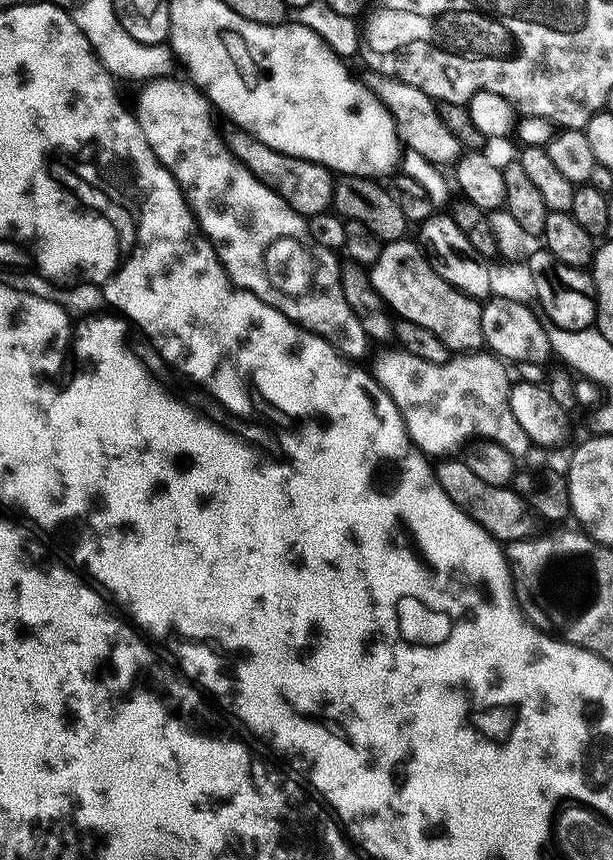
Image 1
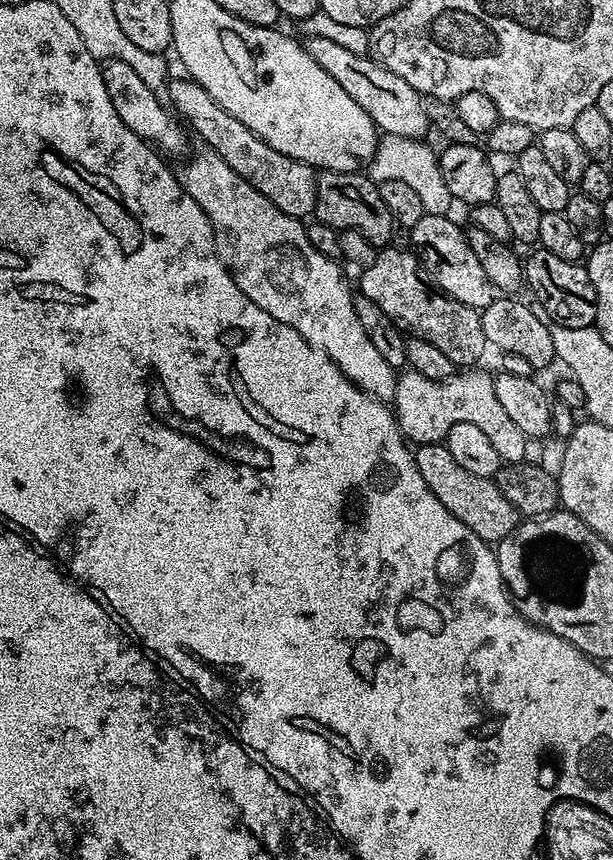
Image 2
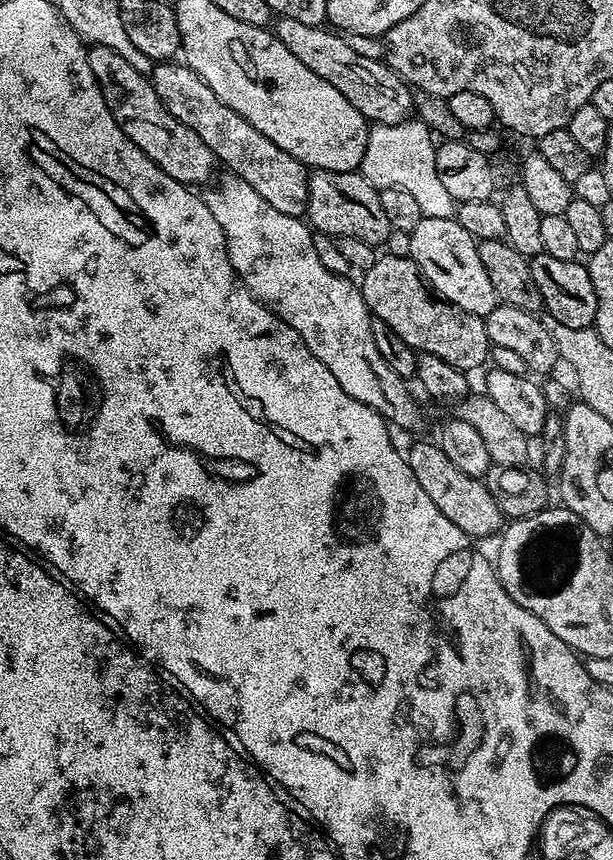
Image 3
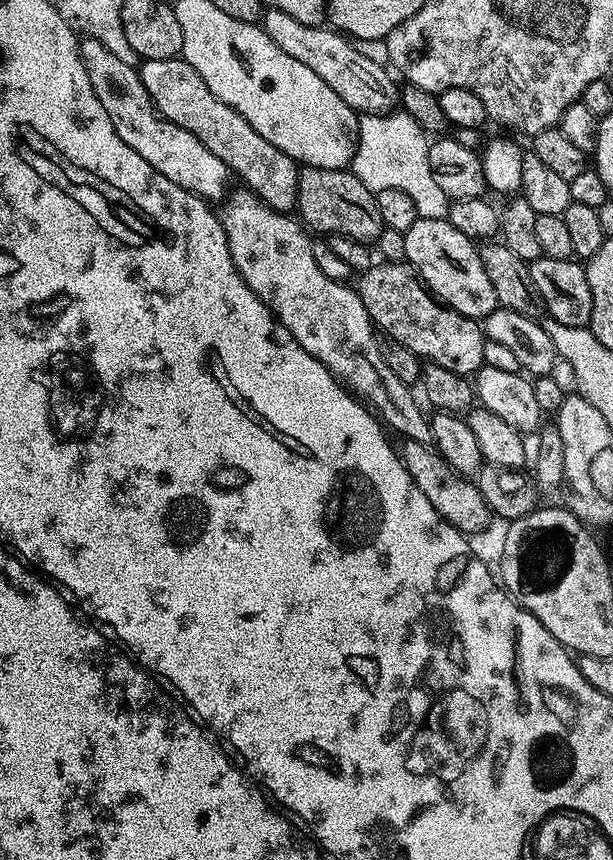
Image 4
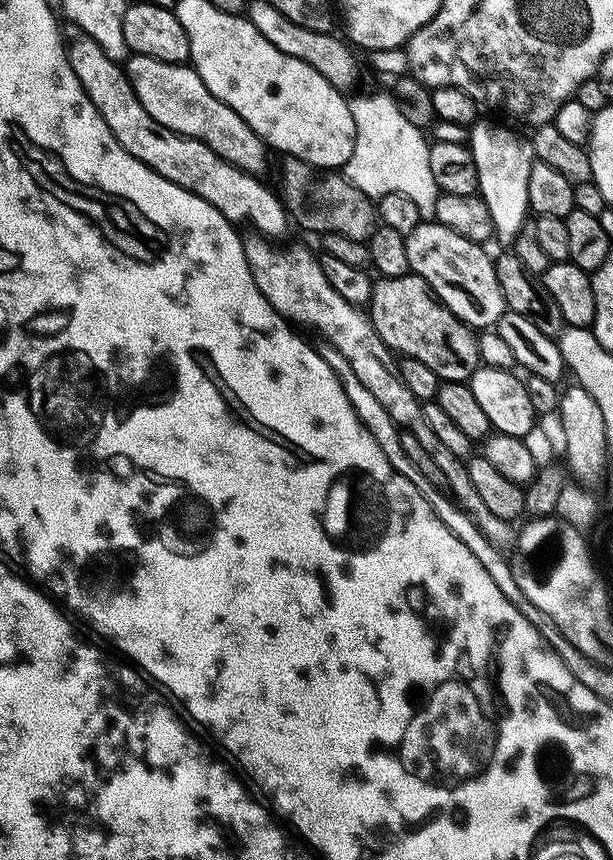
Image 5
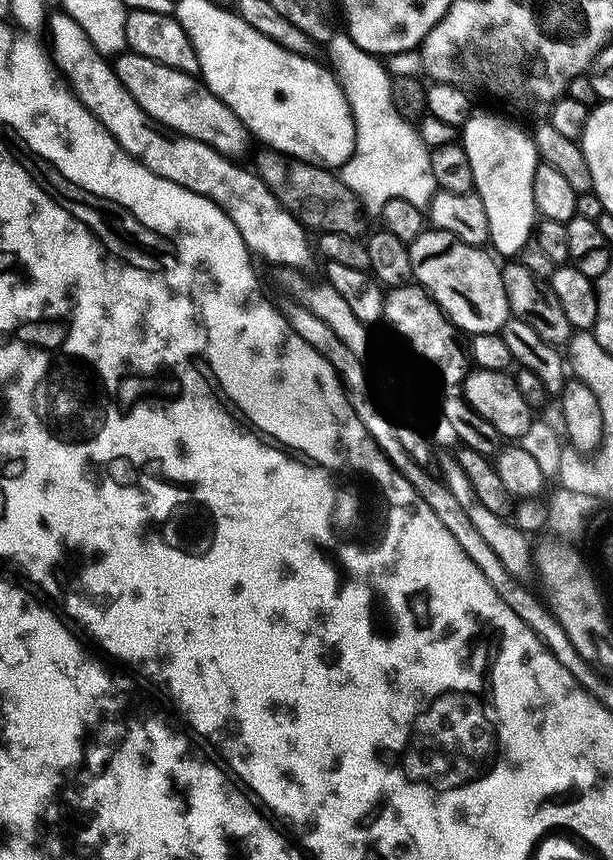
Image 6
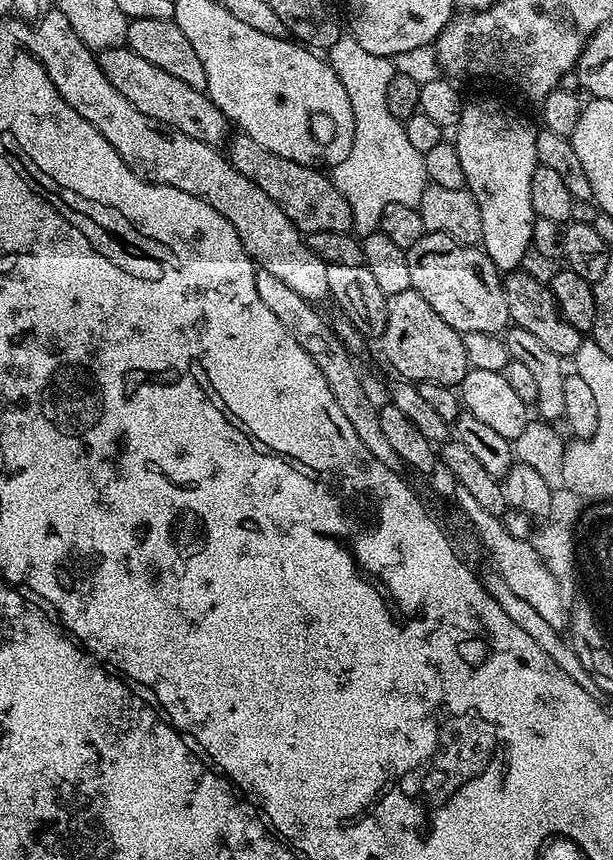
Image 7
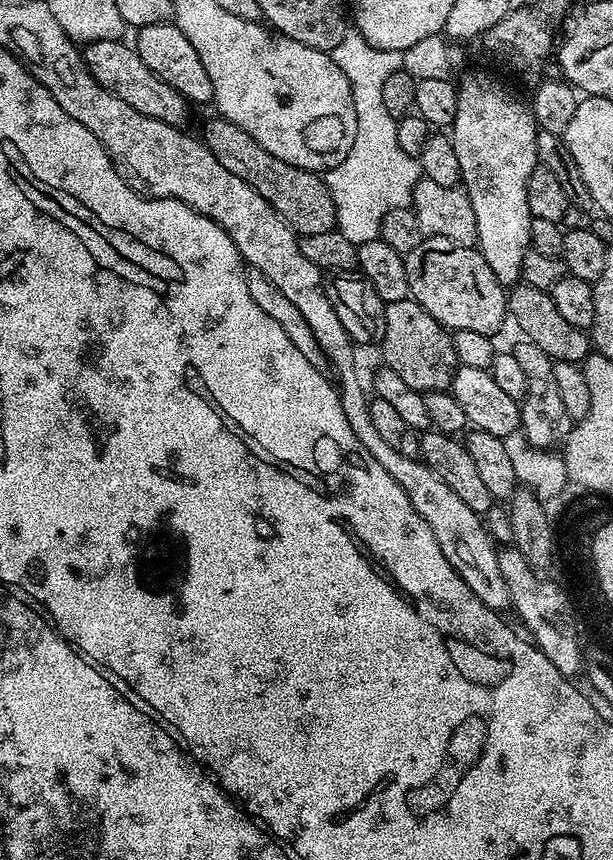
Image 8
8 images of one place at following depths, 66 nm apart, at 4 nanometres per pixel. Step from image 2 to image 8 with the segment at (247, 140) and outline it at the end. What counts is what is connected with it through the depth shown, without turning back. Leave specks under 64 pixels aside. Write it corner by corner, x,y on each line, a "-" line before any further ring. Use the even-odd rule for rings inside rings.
123,39
93,40
83,45
82,55
92,77
106,90
110,90
110,94
122,98
126,106
134,106
138,114
146,114
167,124
184,126
188,120
189,101
185,100
182,94
178,94
174,86
162,82
162,78
158,78
154,70
149,70
146,62
138,58
131,43
124,43

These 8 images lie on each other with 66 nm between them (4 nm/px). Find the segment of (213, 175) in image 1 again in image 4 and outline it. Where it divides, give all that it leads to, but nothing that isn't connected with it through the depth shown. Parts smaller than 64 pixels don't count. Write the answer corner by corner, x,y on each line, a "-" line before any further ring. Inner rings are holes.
245,195
222,212
222,223
232,261
236,264
236,271
246,282
246,286
250,286
250,290
254,290
256,297
270,309
280,324
286,326
290,334
294,334
298,346
302,346
302,350
318,358
318,362
325,364
332,371
333,376
339,378
353,393
367,401
389,429
392,427
404,440
432,444
432,421
426,412
424,416
423,410
420,409
421,401
419,399
416,401
412,397
413,389
409,385
398,382
394,370
386,366
381,341
376,341
377,329
368,317
366,306
360,300
359,291
352,289
351,292
347,283
326,278
326,274
318,270
318,262
314,262
312,249
313,237
309,235
305,225
299,219
274,211
253,195

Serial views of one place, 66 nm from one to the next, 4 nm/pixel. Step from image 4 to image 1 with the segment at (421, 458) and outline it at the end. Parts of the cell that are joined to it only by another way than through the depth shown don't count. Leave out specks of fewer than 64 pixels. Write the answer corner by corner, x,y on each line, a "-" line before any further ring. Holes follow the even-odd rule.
460,458
441,459
435,465
434,471
438,486
464,513
474,518
474,522
478,522
478,526
485,528
496,540
511,542
533,535
534,513
528,507
528,503
516,493
515,487
490,486
490,482
482,482
482,478
476,477
470,471
470,466
466,466
463,459

